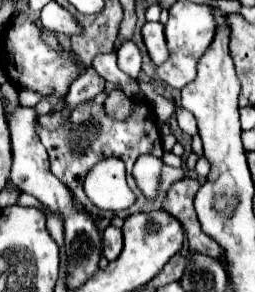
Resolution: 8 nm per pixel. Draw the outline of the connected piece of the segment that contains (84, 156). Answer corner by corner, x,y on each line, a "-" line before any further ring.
136,98
134,100
134,108
132,108
132,112
130,112
130,116
126,120
116,120
116,118
112,118
112,116
106,114
106,110
104,110
102,104
96,104
92,100
86,100
86,102
78,104
70,112
66,126
60,126
56,130
46,130
40,124
36,124
36,132
38,132
40,142
48,150
52,174
56,178
60,178
70,188
70,192
74,194
74,198
82,206
86,206
88,212
97,215
99,218
107,218
110,220
116,215
114,212
96,208
88,200
88,196
84,194
84,188
82,188
88,170
100,162
102,158
106,158
106,156
118,156
120,160
124,160
124,164
126,164
127,183
133,192
136,193
136,196
138,196
138,200
134,202
134,206
130,206
128,210
120,212
122,218
126,218
126,216
130,216
134,212
150,212
150,210
154,210
154,204
160,204
160,196
156,200
144,198
142,190
138,188
138,184
134,182
134,178
132,177
132,167
134,166
134,162
138,160
138,156
152,154
156,158
162,158
162,154
164,154
160,130
158,130
156,116
154,116
154,108
152,108
152,104
146,98

